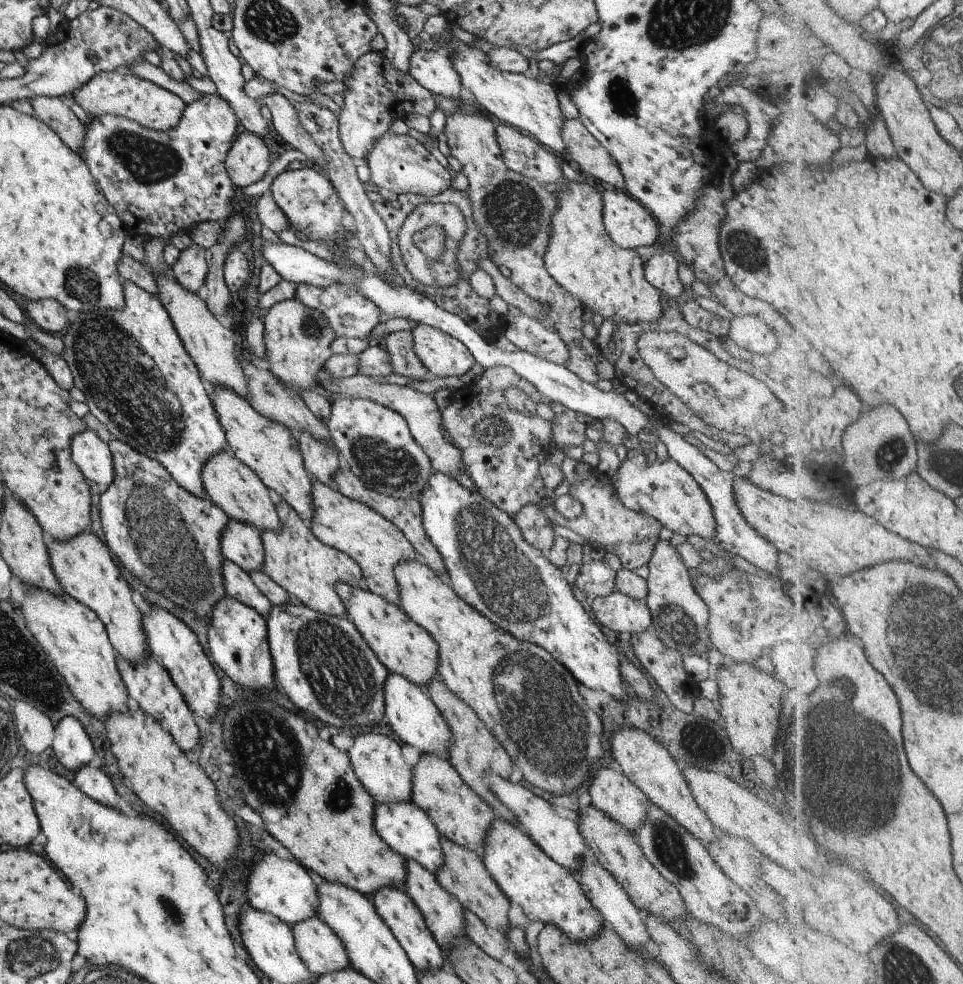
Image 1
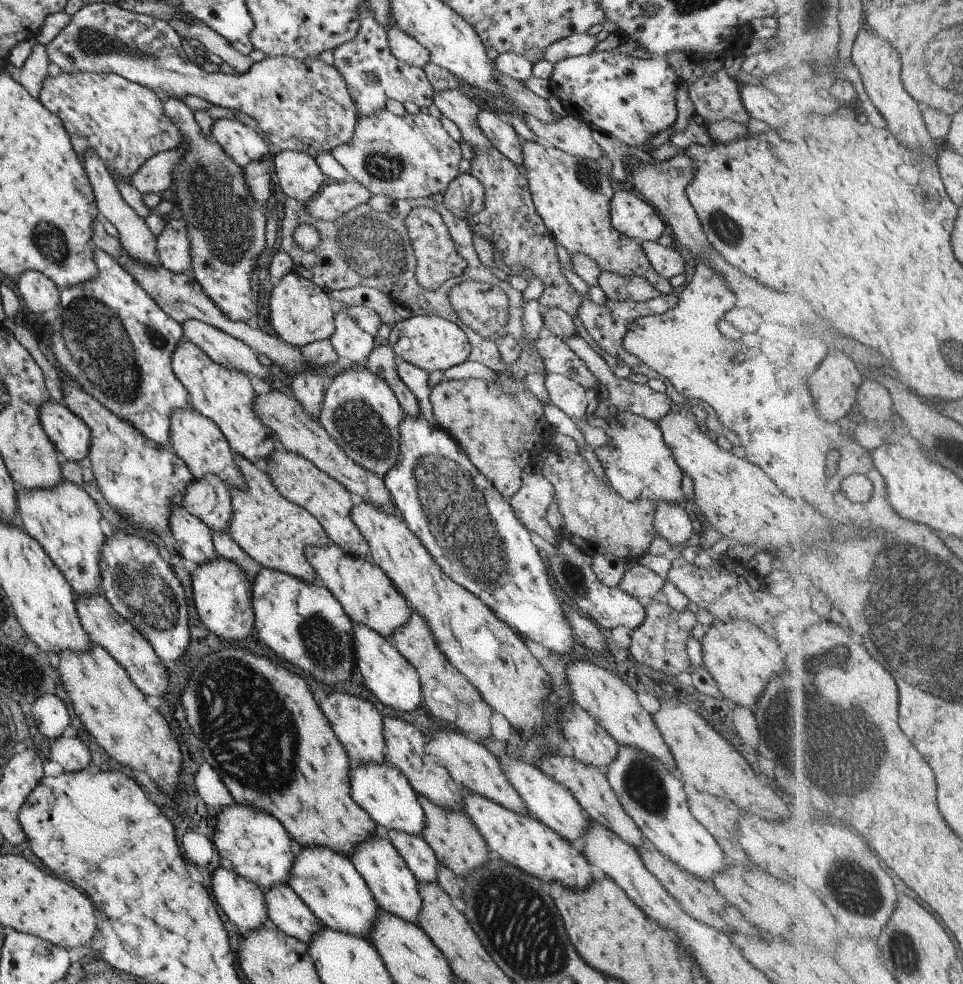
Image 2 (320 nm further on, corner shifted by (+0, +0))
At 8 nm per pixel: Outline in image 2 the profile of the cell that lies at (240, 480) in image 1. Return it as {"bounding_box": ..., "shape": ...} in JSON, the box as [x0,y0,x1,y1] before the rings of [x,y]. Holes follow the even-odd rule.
{"bounding_box":[168,406,246,491],"shape":[[[189,406],[171,411],[168,421],[169,448],[186,464],[193,478],[200,479],[209,473],[213,473],[226,486],[235,487],[242,491],[246,489],[242,474],[234,463],[233,452],[225,437],[211,419],[205,418]]]}

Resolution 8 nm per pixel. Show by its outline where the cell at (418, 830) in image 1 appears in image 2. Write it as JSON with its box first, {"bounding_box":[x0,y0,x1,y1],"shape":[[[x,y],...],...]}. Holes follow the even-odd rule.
{"bounding_box":[348,762,425,835],"shape":[[[387,762],[356,763],[348,770],[350,795],[353,802],[362,808],[381,831],[393,829],[410,835],[419,835],[425,824],[425,817],[417,793],[397,767]]]}

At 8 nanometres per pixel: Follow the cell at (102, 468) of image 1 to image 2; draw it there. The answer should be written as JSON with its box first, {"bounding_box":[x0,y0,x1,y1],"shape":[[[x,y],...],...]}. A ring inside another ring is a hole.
{"bounding_box":[38,398,90,463],"shape":[[[50,398],[44,400],[44,403],[41,403],[38,408],[38,419],[54,450],[61,452],[67,461],[77,463],[78,460],[87,456],[90,439],[89,429],[66,406],[61,406]]]}

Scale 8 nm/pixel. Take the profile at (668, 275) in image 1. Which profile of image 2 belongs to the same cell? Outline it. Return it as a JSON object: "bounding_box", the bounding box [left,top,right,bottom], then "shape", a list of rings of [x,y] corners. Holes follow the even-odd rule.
{"bounding_box":[640,241,683,280],"shape":[[[657,241],[640,242],[650,267],[664,279],[669,280],[683,272],[683,259],[673,247],[661,246]]]}

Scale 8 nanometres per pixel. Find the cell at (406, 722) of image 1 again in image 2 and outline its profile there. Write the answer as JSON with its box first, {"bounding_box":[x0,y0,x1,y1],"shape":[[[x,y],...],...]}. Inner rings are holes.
{"bounding_box":[352,623,422,712],"shape":[[[353,623],[352,645],[354,664],[358,668],[356,675],[381,704],[403,712],[411,712],[422,704],[417,671],[405,660],[405,657],[401,656],[391,639],[382,637],[378,632],[365,625]]]}

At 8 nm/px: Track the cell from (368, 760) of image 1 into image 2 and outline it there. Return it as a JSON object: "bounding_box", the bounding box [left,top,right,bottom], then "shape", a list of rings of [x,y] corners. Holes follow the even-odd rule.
{"bounding_box":[321,689,384,764],"shape":[[[329,689],[327,696],[321,700],[321,710],[329,721],[331,730],[337,740],[342,744],[348,756],[349,764],[356,763],[383,763],[384,738],[382,733],[382,715],[375,709],[373,704],[366,699],[353,696],[344,691]]]}

